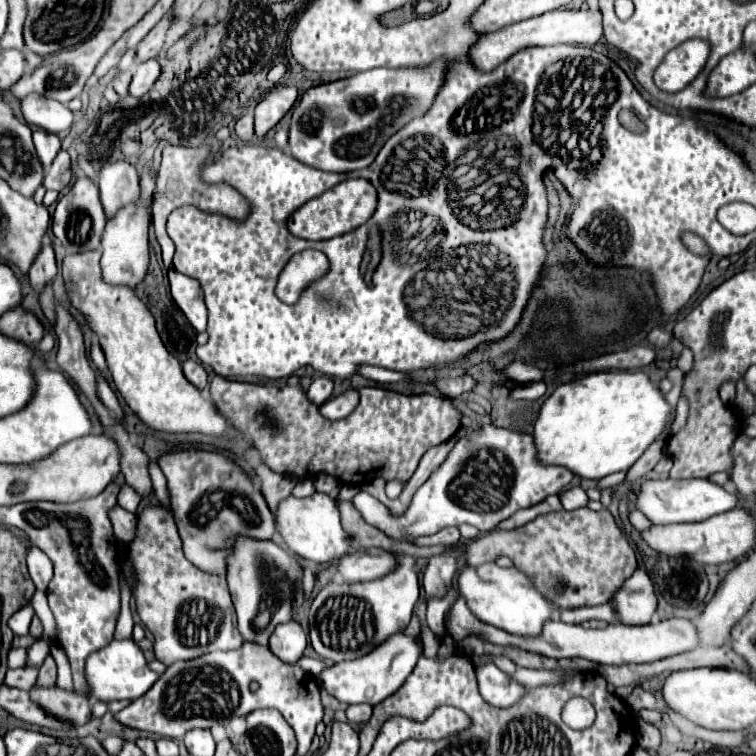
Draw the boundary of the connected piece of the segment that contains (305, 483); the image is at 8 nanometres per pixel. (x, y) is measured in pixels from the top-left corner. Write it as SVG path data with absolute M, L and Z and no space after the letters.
M304 478L304 480L300 480L296 486L294 486L294 490L292 490L292 496L298 496L298 498L304 498L304 496L312 496L316 490L314 490L314 484L312 484L312 480L310 478Z

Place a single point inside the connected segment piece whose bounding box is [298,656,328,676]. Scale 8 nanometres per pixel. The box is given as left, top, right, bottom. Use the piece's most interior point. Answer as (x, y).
(316, 667)

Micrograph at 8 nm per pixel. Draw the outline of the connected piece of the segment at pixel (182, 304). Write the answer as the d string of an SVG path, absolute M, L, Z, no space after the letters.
M176 270L168 272L168 280L170 280L170 294L172 294L174 302L178 304L178 308L186 314L186 318L196 328L196 332L204 332L208 312L206 312L200 282L186 274L180 274Z

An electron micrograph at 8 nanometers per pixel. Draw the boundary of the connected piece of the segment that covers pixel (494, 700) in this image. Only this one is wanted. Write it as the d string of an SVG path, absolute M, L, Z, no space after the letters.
M484 664L476 668L476 678L478 678L478 688L482 698L498 708L508 708L516 704L524 696L524 688L516 684L508 674L504 674L500 668L494 664Z

